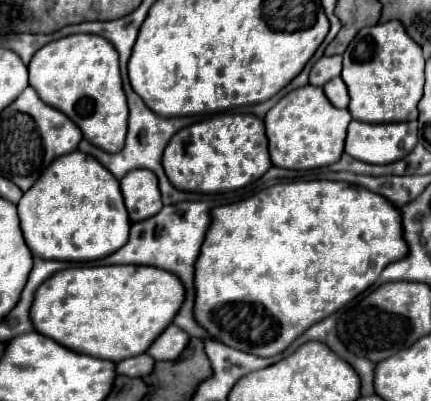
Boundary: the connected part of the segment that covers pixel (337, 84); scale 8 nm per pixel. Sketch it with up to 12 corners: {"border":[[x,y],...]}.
{"border":[[332,78],[326,86],[326,98],[336,108],[348,106],[344,80]]}

